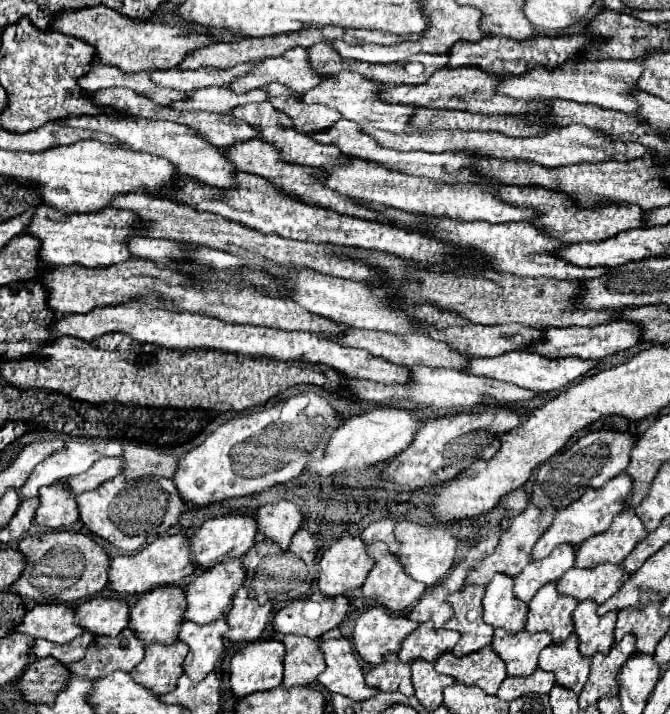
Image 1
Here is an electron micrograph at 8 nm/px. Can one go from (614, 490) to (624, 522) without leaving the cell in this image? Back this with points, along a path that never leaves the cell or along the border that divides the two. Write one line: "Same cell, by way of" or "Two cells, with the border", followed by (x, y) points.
Two cells, with the border (577, 546), (585, 541), (585, 539), (591, 538), (591, 535), (598, 535), (603, 533), (603, 531), (607, 531), (613, 519), (628, 508)

